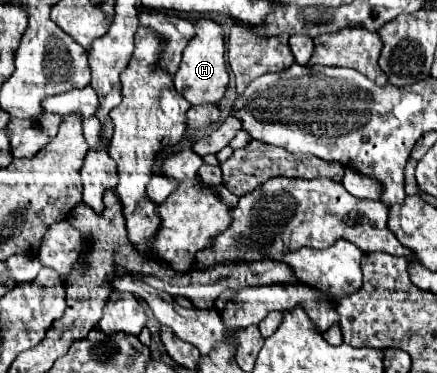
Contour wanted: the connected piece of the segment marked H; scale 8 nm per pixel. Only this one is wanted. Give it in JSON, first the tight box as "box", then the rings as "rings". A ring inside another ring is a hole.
{"box":[175,18,229,106],"rings":[[[197,18],[193,20],[193,26],[195,26],[195,36],[189,40],[189,44],[183,50],[183,58],[175,74],[175,90],[195,106],[195,104],[209,104],[221,100],[229,82],[229,72],[225,64],[223,26],[209,18]]]}

